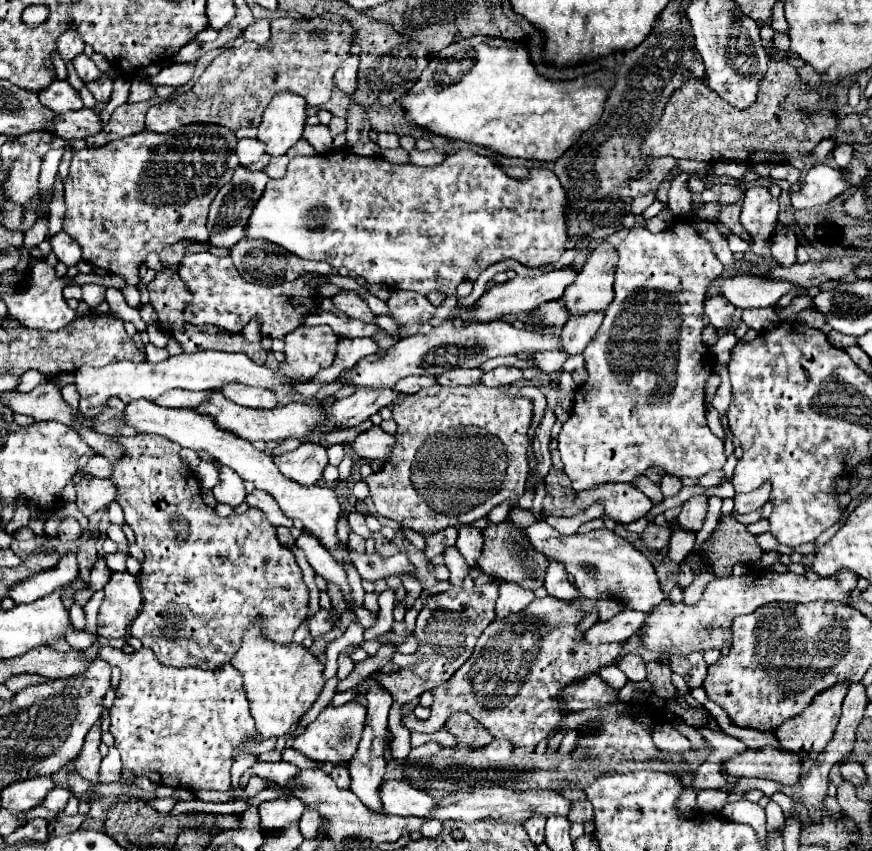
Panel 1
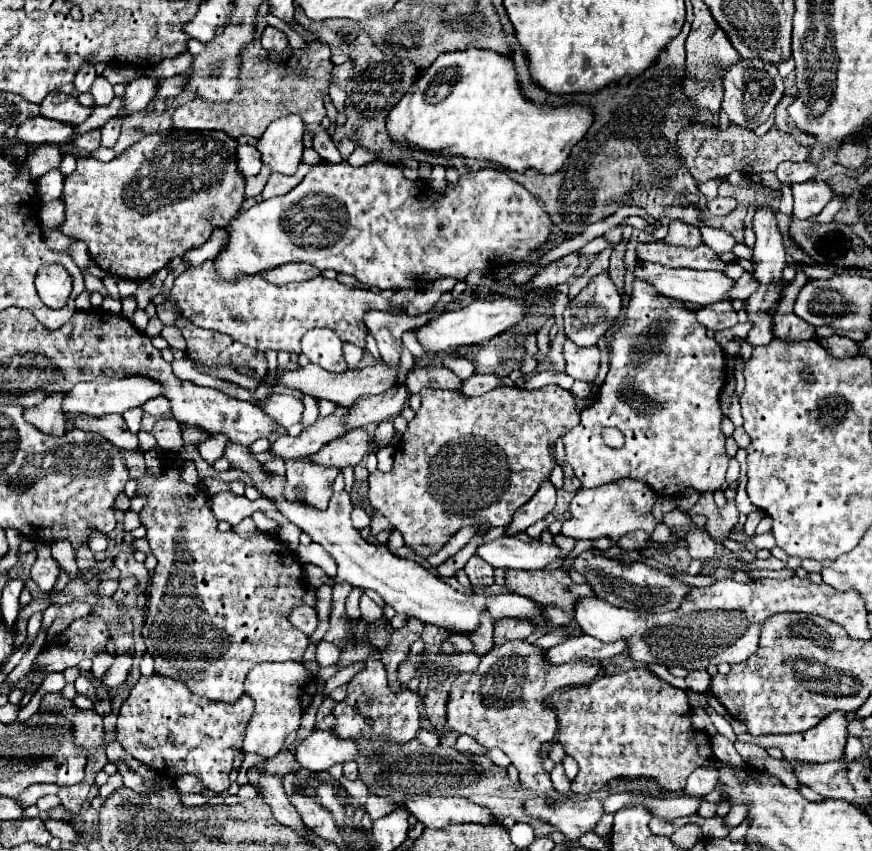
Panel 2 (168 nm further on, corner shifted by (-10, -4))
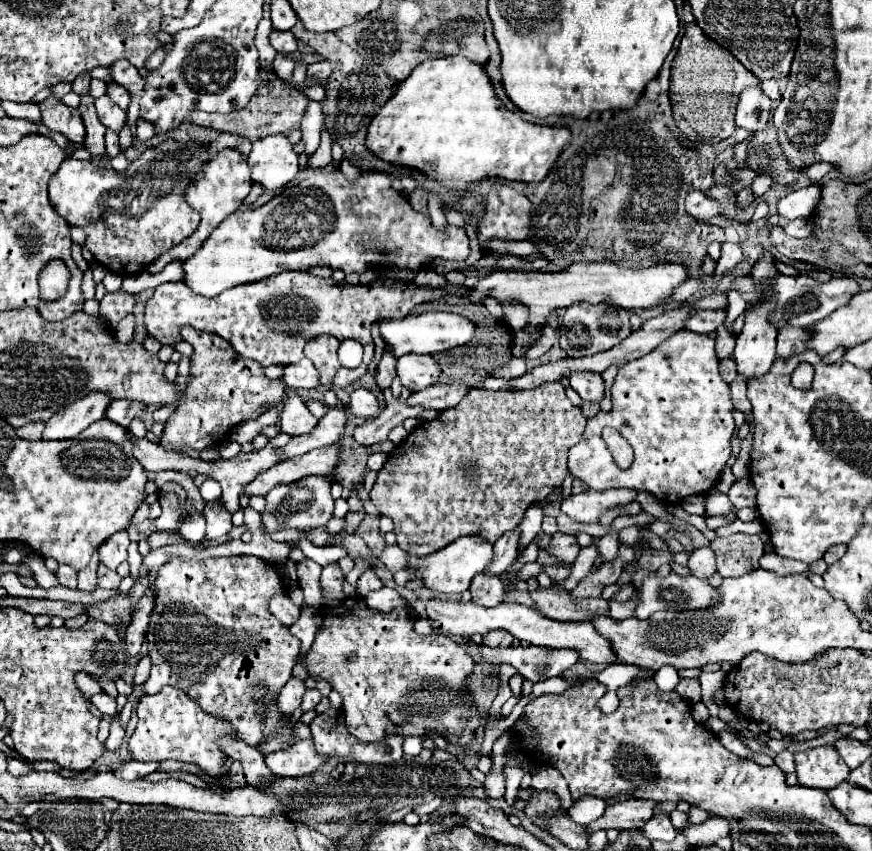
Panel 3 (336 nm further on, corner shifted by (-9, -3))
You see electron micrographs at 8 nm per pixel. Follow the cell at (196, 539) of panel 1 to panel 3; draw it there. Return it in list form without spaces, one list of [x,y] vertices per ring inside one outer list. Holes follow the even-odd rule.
[[[241,555],[241,557],[221,557],[221,559],[205,559],[205,561],[183,561],[183,559],[171,559],[167,561],[155,579],[155,587],[157,587],[157,603],[153,607],[153,619],[151,619],[151,627],[147,633],[147,641],[149,641],[149,657],[151,657],[151,677],[147,679],[147,683],[143,685],[147,693],[159,693],[165,685],[171,685],[175,689],[185,691],[207,715],[213,715],[217,719],[229,721],[233,725],[233,729],[237,731],[237,737],[243,739],[247,745],[257,747],[263,741],[263,715],[261,709],[257,709],[257,699],[253,693],[255,685],[265,685],[267,693],[263,695],[265,703],[269,703],[271,699],[277,697],[277,693],[285,687],[285,683],[291,677],[291,669],[295,665],[295,659],[299,655],[299,639],[295,639],[289,633],[289,627],[285,627],[283,623],[279,623],[277,619],[273,619],[273,615],[269,615],[267,603],[269,603],[269,595],[275,595],[275,591],[287,591],[283,577],[279,575],[279,569],[259,557],[251,557],[251,555]]]

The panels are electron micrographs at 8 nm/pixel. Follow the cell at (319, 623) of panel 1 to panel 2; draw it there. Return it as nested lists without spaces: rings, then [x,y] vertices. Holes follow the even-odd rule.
[[[300,604],[298,608],[294,608],[294,612],[290,612],[290,622],[306,636],[312,636],[312,632],[318,628],[318,612],[316,608]]]

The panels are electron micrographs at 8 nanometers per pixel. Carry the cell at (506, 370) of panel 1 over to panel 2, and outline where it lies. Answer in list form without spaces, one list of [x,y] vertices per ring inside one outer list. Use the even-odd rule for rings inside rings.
[[[476,374],[476,376],[470,376],[466,378],[466,384],[462,384],[462,394],[464,396],[480,396],[480,394],[486,394],[494,388],[500,386],[500,380],[502,376],[498,374]]]

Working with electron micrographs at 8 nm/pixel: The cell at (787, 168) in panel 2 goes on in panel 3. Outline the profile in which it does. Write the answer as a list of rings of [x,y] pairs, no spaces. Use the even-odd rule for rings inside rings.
[[[757,175],[755,181],[753,181],[753,185],[751,185],[753,199],[759,199],[769,187],[771,187],[771,177],[767,177],[767,175]]]

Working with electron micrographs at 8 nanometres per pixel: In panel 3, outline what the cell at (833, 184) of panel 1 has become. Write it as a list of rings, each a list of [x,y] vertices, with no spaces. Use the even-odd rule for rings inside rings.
[[[809,185],[805,189],[793,191],[789,195],[785,195],[783,199],[779,199],[777,203],[777,213],[783,219],[799,219],[799,217],[811,217],[811,213],[815,211],[817,203],[821,197],[821,189],[819,185]]]

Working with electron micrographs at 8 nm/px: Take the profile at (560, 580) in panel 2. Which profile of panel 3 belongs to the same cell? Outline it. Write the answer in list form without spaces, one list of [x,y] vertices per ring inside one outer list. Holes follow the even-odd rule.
[[[551,585],[549,589],[537,589],[537,591],[531,593],[531,597],[537,603],[537,609],[545,617],[555,619],[555,621],[575,621],[575,623],[581,623],[581,621],[591,621],[597,615],[609,615],[609,601],[603,601],[603,599],[573,599],[567,591],[557,589],[555,585]]]

